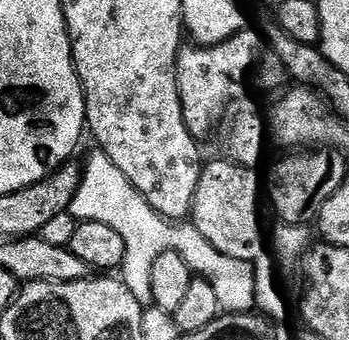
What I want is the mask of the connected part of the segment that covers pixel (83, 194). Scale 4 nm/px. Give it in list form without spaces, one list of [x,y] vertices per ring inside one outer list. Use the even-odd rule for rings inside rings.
[[[95,152],[88,160],[87,167],[82,167],[77,194],[73,196],[69,212],[79,222],[105,224],[113,228],[121,240],[125,240],[121,280],[144,308],[152,305],[153,260],[165,252],[173,252],[179,254],[185,264],[189,264],[192,275],[204,278],[213,286],[220,311],[249,314],[256,310],[260,315],[268,319],[276,318],[279,322],[287,318],[287,298],[279,287],[279,274],[270,256],[264,256],[252,265],[245,260],[233,260],[233,256],[225,256],[225,252],[217,252],[217,248],[213,248],[213,244],[209,244],[209,240],[205,240],[205,236],[201,236],[193,224],[158,214],[145,200],[145,196],[141,196],[141,192],[137,192],[137,188],[125,180],[121,168],[117,168],[117,164],[113,164],[113,160],[101,152]]]

